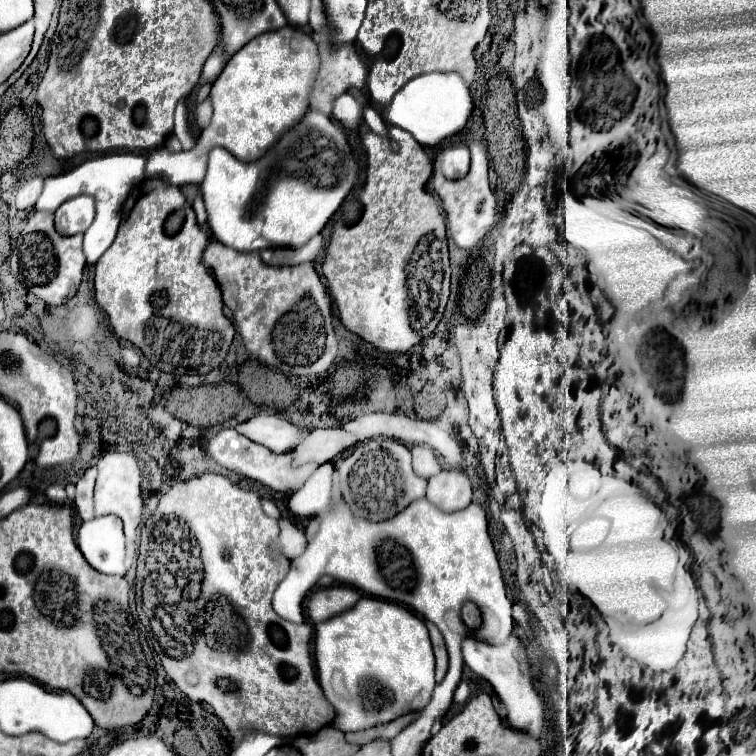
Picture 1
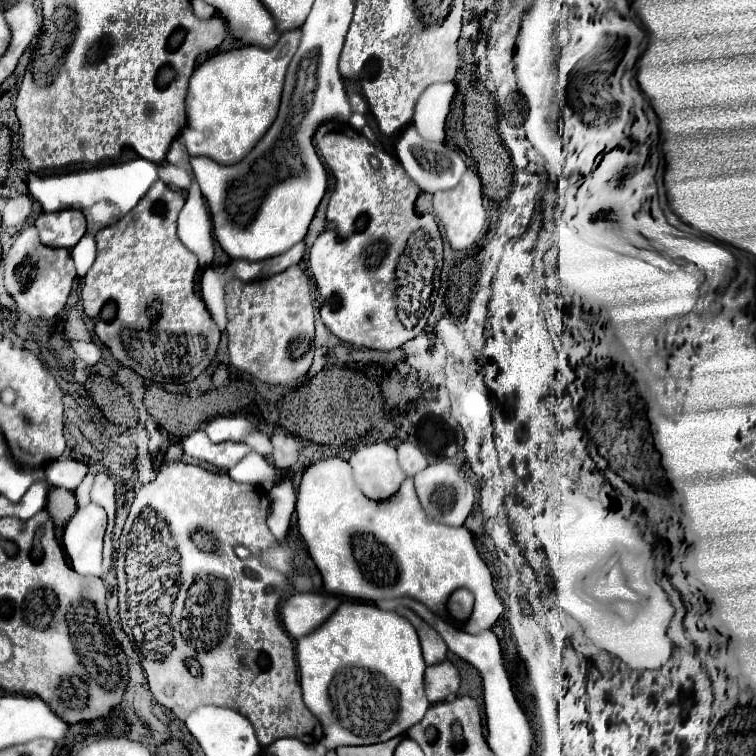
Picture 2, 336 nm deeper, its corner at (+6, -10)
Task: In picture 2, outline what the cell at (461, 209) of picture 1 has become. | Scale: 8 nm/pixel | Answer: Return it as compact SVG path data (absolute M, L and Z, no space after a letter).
M468 168L456 188L446 190L446 192L436 192L434 194L434 214L444 224L446 238L454 250L470 248L478 240L480 230L486 222L486 210L482 206L482 184L480 184L478 174Z

